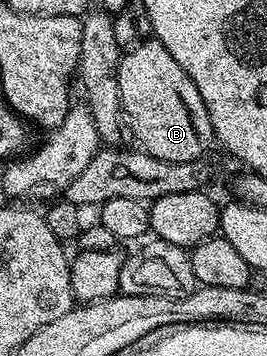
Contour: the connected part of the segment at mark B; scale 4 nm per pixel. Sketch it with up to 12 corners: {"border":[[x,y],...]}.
{"border":[[155,39],[121,56],[135,144],[170,163],[214,145],[194,79]]}

